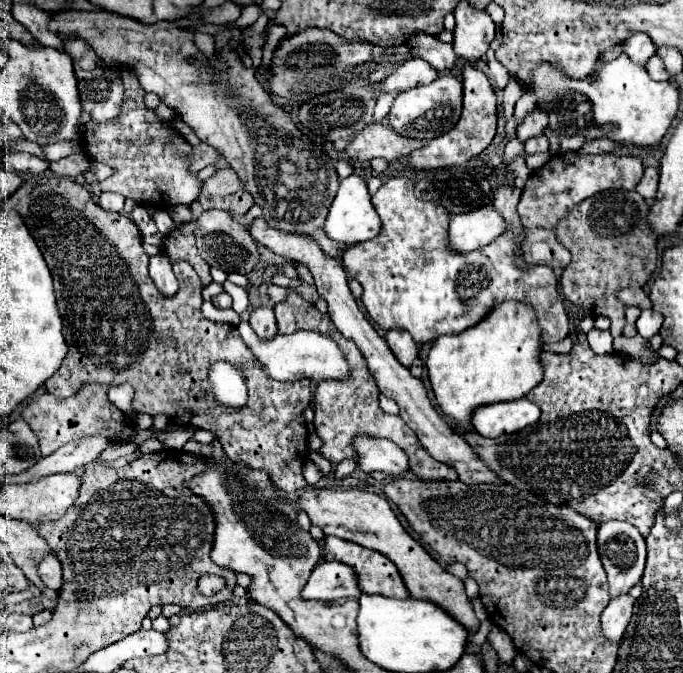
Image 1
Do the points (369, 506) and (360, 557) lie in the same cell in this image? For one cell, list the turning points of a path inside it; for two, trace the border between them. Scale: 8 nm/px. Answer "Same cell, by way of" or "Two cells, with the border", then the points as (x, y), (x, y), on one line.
Two cells, with the border (326, 536), (336, 536), (349, 542), (357, 543), (359, 546), (369, 548), (369, 550), (380, 552), (397, 567), (406, 587)

